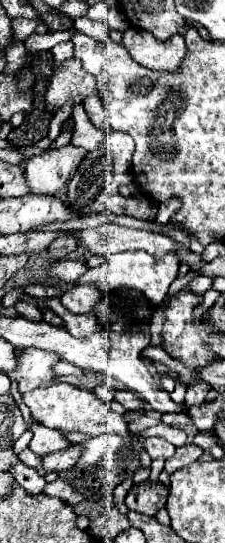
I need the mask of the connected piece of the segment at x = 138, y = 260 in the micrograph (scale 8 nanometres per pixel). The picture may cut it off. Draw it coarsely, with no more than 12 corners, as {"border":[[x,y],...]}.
{"border":[[112,254],[78,284],[104,294],[128,286],[160,304],[178,274],[176,256]]}

